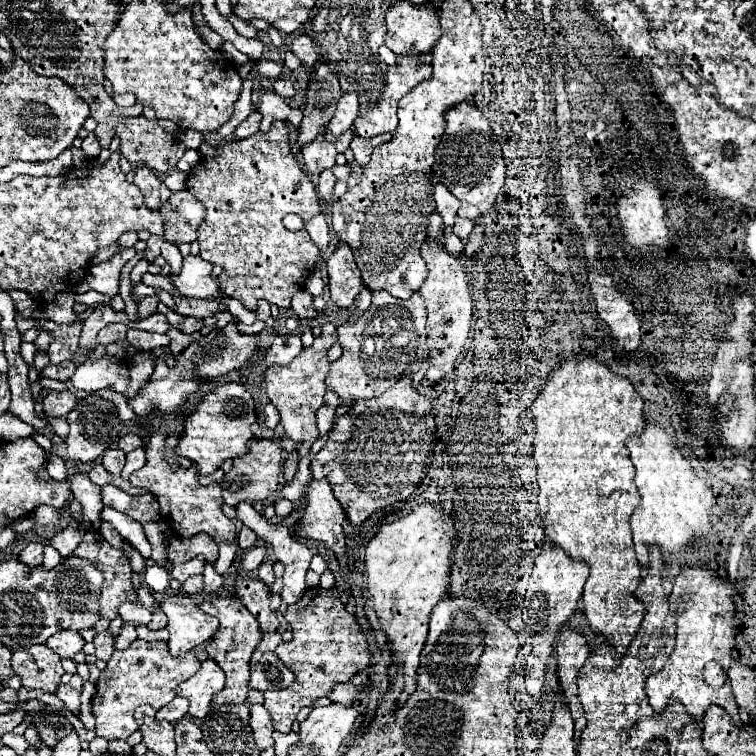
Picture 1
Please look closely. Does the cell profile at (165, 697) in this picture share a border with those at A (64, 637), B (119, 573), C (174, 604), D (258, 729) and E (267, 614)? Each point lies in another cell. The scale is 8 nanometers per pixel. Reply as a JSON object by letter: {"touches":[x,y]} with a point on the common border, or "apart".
{"A":"apart","B":"apart","C":{"touches":[178,654]},"D":"apart","E":"apart"}

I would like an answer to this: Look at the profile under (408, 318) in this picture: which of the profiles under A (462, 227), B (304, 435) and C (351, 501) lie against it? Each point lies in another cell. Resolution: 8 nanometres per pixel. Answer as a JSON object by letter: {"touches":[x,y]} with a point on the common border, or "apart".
{"A":"apart","B":{"touches":[326,377]},"C":{"touches":[386,390]}}

